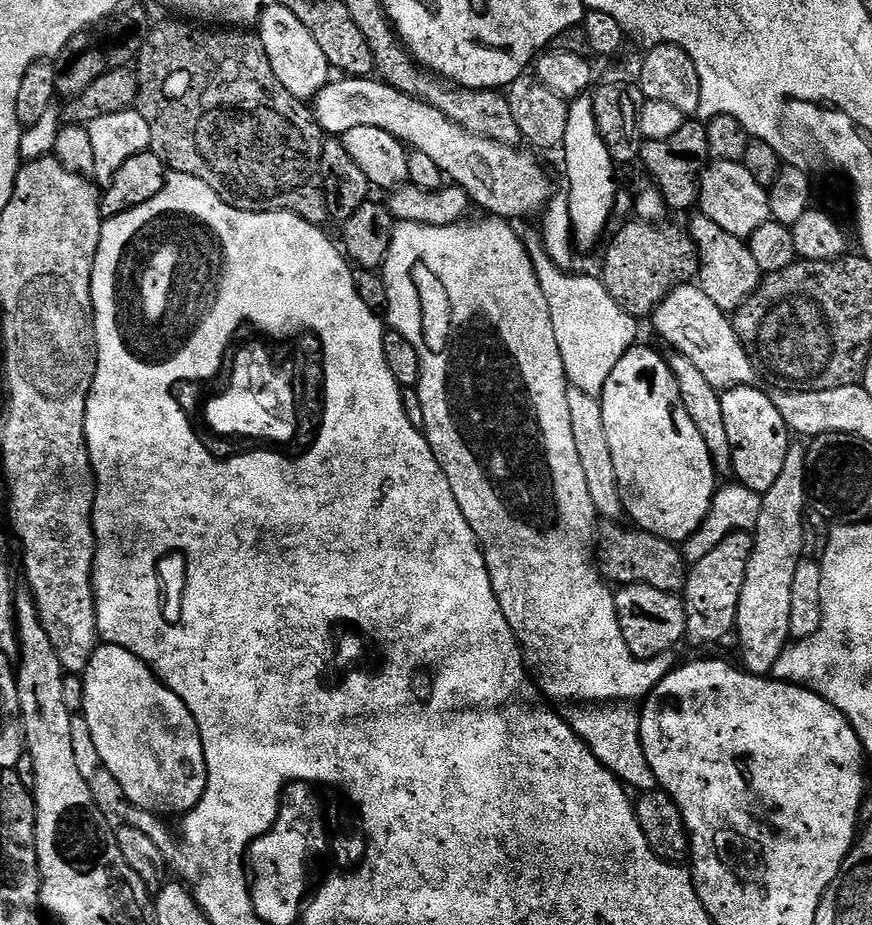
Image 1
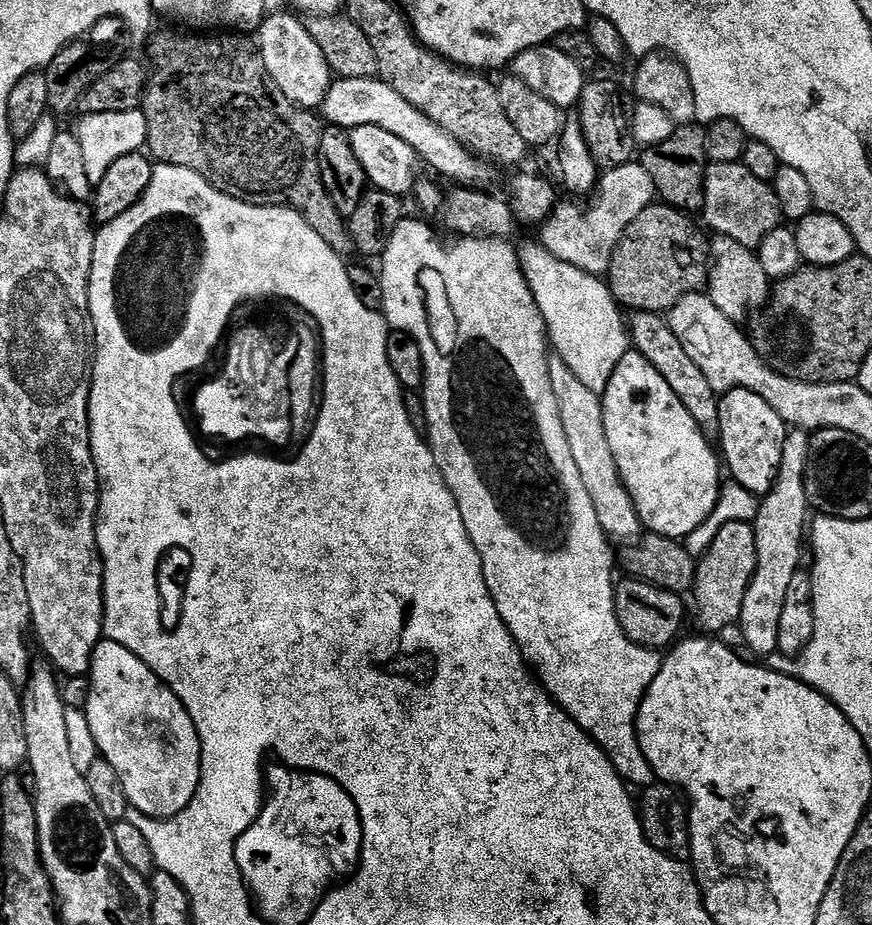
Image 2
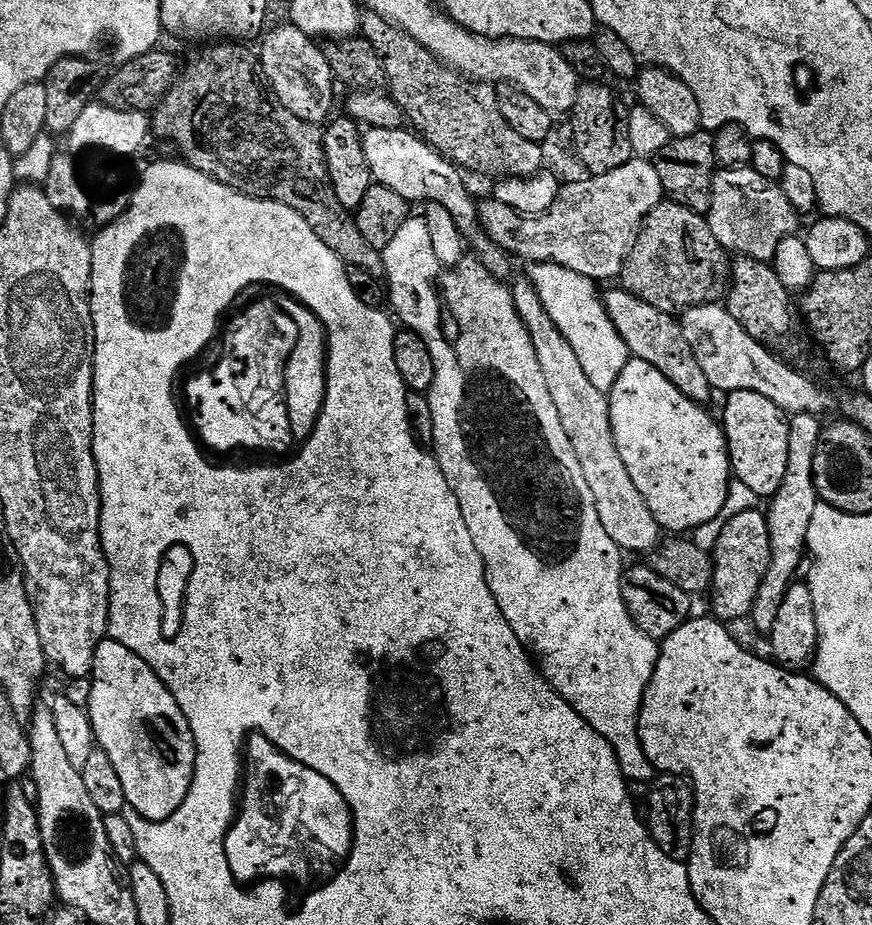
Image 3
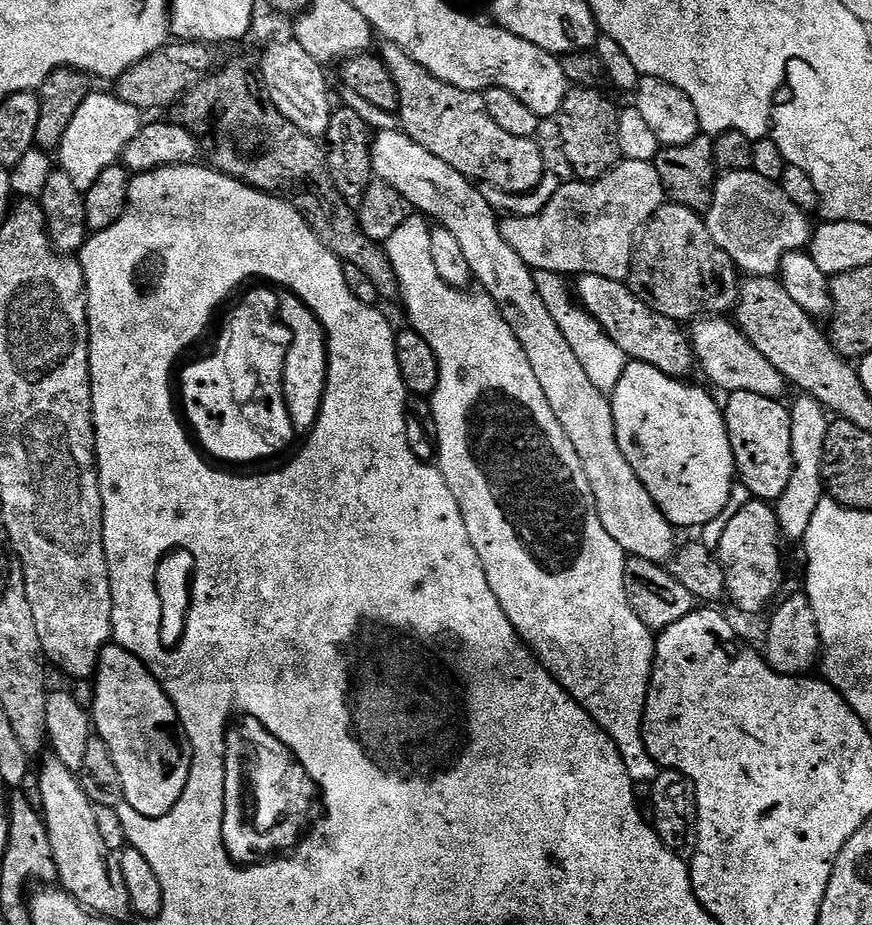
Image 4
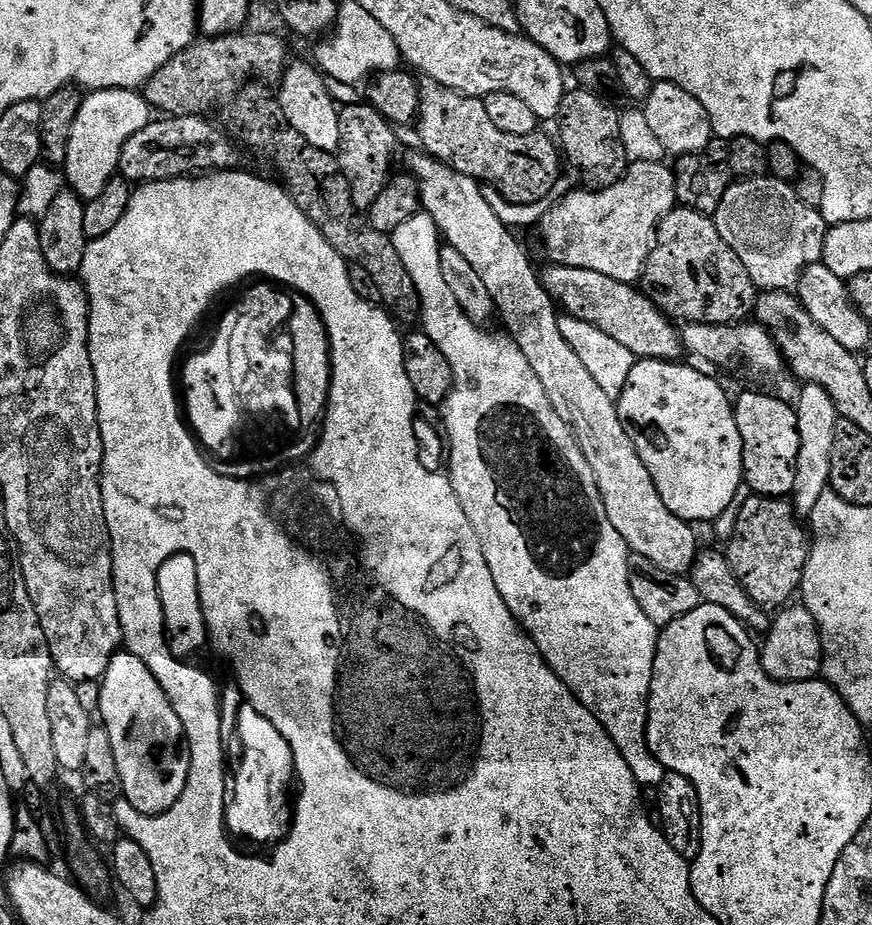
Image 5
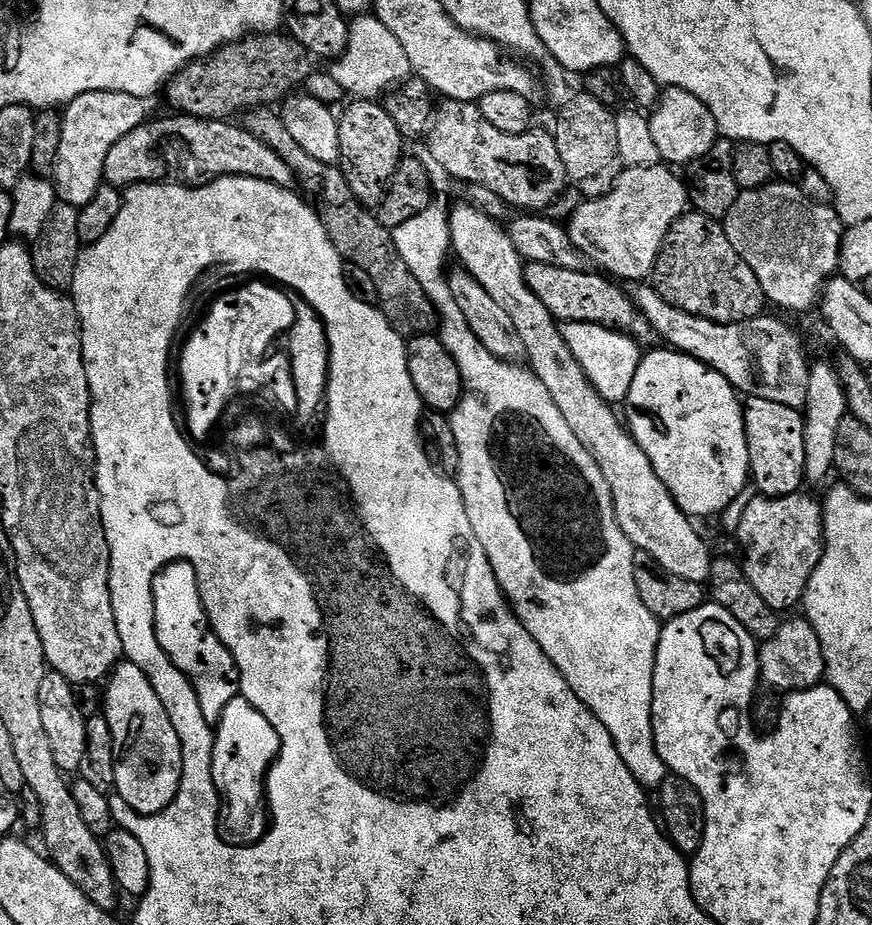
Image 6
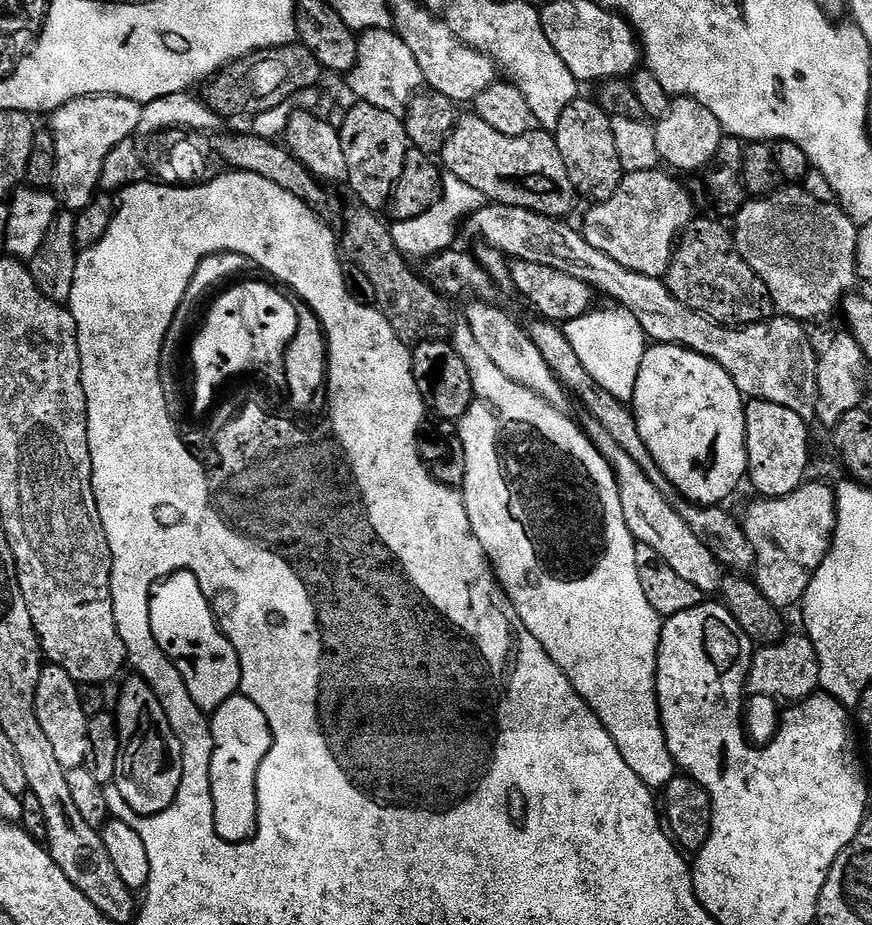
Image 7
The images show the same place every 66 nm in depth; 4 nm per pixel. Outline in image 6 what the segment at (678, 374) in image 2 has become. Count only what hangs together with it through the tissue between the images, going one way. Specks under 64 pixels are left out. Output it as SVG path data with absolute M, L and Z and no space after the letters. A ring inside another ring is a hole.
M546 262L525 263L526 284L530 290L550 310L558 322L564 324L600 324L604 328L615 328L625 336L632 337L641 345L654 340L652 326L640 313L640 308L631 295L623 292L619 283L613 282L607 275L591 270L570 270ZM600 275L600 276L598 276ZM612 283L612 284L611 284ZM620 287L620 288L619 288Z

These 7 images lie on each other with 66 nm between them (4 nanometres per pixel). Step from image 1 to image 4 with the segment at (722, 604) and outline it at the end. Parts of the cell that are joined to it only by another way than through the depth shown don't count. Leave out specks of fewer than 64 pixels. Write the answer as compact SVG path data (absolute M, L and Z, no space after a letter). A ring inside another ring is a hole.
M749 499L748 504L742 506L742 510L734 514L734 518L730 518L726 531L722 533L718 555L726 574L727 599L732 599L732 604L738 611L745 612L748 616L756 616L764 611L767 613L773 601L781 595L779 592L784 584L784 556L780 553L780 547L785 547L785 544L776 509L769 501Z

